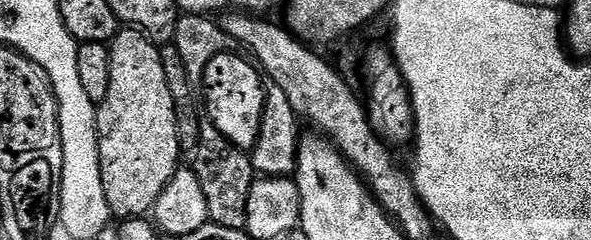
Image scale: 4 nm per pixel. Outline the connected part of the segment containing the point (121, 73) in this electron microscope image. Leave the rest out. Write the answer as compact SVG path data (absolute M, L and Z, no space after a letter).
M119 30L110 40L110 60L112 61L112 82L108 84L108 97L97 104L98 148L100 149L100 173L104 193L108 197L111 216L134 221L137 215L149 216L154 210L160 193L172 181L180 169L178 155L178 118L174 112L172 93L168 89L166 64L159 44L152 42L143 31Z

